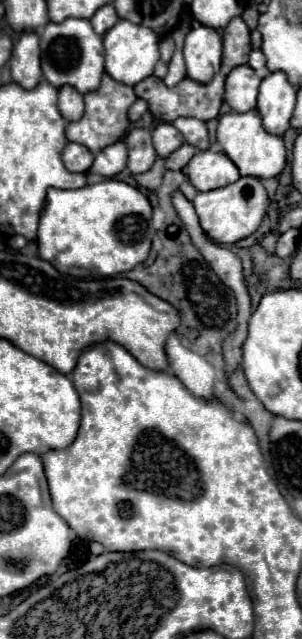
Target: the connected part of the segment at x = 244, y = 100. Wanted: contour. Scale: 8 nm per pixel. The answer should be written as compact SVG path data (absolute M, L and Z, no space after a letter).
M240 65L240 67L232 69L230 75L226 77L224 101L236 113L246 113L246 111L256 107L258 85L260 85L258 73L252 67L248 67L248 65Z

